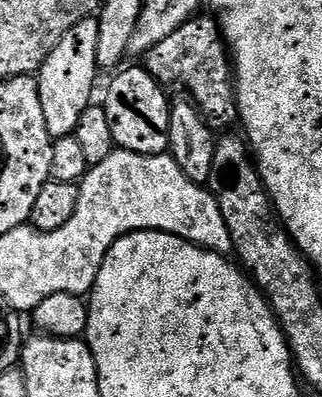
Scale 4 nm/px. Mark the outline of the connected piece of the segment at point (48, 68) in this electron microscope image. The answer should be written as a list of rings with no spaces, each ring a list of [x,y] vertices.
[[[89,17],[78,21],[74,29],[69,29],[62,36],[62,41],[50,49],[46,61],[40,65],[35,76],[38,85],[38,97],[42,101],[42,117],[46,117],[46,129],[53,140],[67,135],[75,135],[78,120],[86,109],[93,106],[92,94],[96,91],[98,65],[98,25],[99,18]]]

